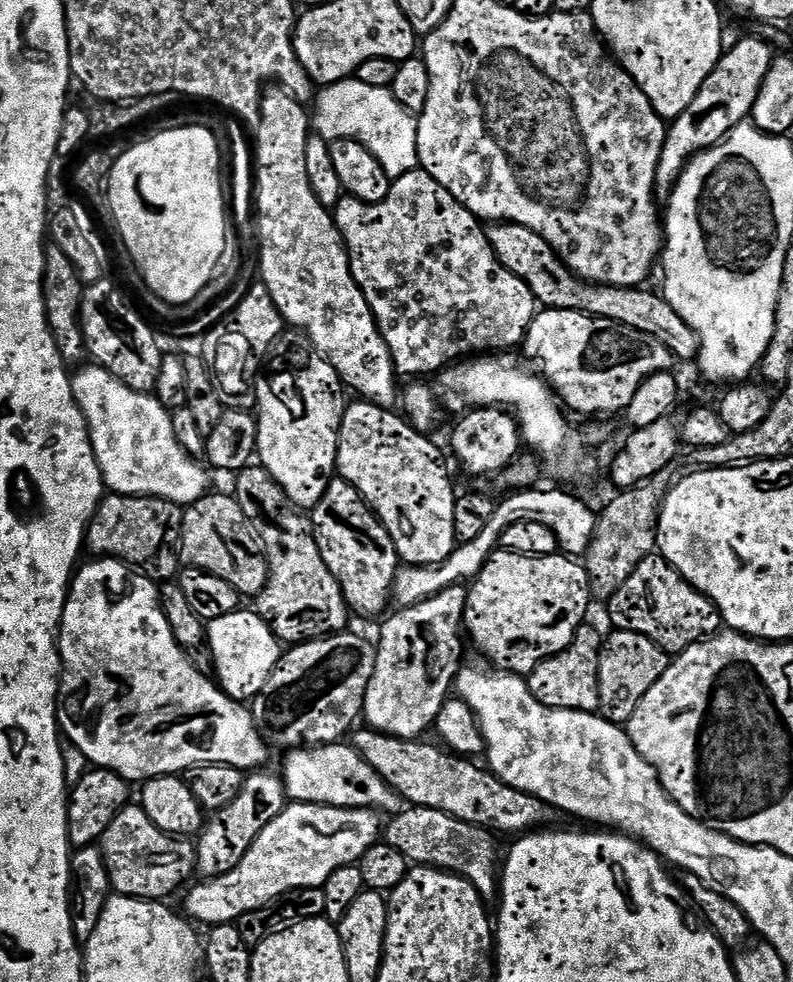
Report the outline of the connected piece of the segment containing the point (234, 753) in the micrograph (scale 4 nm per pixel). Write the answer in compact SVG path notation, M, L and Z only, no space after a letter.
M96 558L91 562L73 575L58 633L60 695L56 719L67 743L82 750L89 765L117 772L129 782L184 774L199 764L263 769L270 748L251 711L241 701L229 698L223 688L208 681L188 661L160 603L160 588L153 577L122 560Z

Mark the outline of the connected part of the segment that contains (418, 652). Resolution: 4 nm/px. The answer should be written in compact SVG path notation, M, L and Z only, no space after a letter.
M455 584L409 608L396 610L381 626L374 674L366 690L362 713L367 727L403 740L415 740L435 725L438 710L450 699L456 674L462 667L460 632L462 636L466 605L468 588Z

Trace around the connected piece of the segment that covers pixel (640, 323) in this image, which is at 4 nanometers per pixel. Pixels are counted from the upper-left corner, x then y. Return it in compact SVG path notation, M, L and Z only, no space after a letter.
M496 222L487 229L488 241L496 252L496 257L522 282L530 286L537 305L544 308L561 308L584 312L587 316L606 318L610 322L622 322L626 326L634 326L634 330L642 330L642 334L650 334L650 338L658 338L666 350L672 352L677 361L695 361L700 355L700 339L698 334L682 320L682 314L670 306L670 302L659 291L647 292L647 287L623 288L609 284L594 284L580 279L565 264L559 252L552 249L534 230L521 224Z

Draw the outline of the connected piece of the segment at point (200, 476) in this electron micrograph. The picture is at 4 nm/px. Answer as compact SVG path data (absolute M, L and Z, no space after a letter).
M88 362L80 367L84 366L71 373L72 393L88 423L88 433L105 489L117 496L157 496L181 506L193 504L209 495L209 469L197 457L190 456L178 442L172 425L172 412L161 406L155 395L126 386L99 364Z

